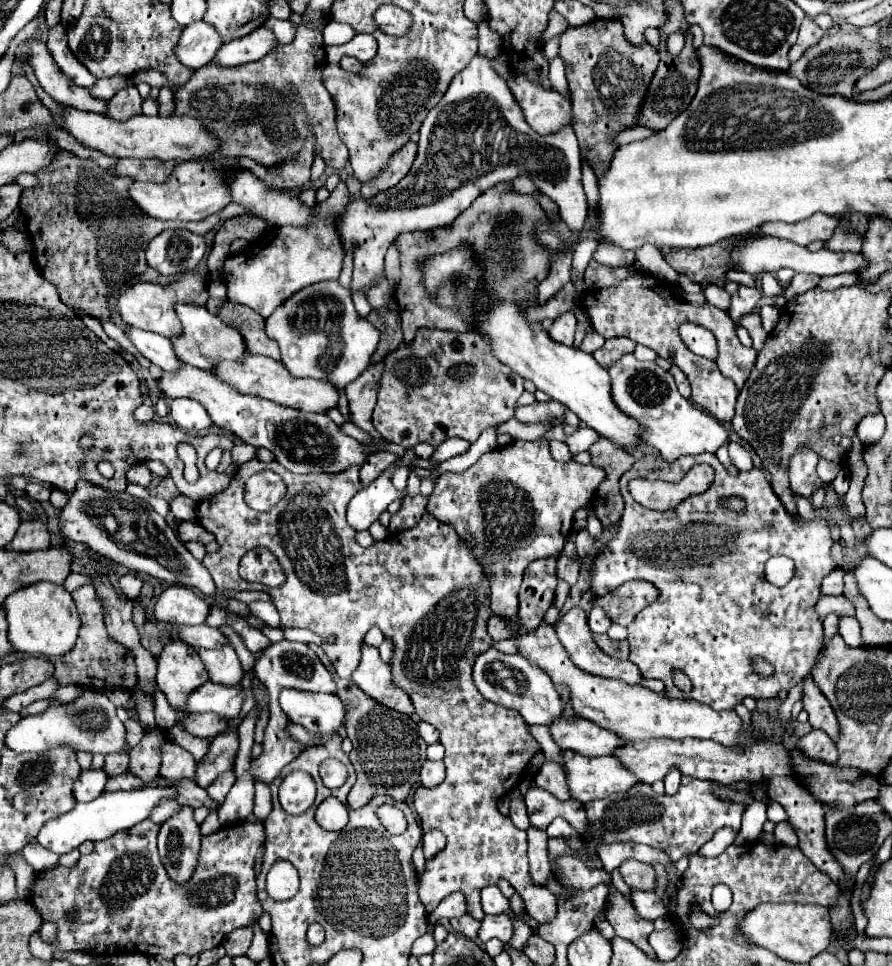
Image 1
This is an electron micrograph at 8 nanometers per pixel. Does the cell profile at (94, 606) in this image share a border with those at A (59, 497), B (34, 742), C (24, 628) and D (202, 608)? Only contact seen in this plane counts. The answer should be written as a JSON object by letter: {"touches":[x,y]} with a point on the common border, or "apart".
{"A":"apart","B":{"touches":[95,688]},"C":{"touches":[79,627]},"D":"apart"}

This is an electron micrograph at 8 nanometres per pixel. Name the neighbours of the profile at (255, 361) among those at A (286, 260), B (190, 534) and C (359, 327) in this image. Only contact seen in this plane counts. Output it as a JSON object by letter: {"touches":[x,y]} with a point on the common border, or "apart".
{"A":"apart","B":"apart","C":{"touches":[307,377]}}

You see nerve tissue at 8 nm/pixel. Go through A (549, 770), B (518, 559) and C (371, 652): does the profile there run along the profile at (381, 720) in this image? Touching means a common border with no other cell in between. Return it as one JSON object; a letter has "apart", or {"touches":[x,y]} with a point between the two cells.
{"A":"apart","B":"apart","C":{"touches":[376,700]}}

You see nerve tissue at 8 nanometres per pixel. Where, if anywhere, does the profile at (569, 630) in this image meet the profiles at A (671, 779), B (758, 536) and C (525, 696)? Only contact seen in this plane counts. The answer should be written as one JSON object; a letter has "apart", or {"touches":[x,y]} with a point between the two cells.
{"A":"apart","B":{"touches":[636,665]},"C":"apart"}

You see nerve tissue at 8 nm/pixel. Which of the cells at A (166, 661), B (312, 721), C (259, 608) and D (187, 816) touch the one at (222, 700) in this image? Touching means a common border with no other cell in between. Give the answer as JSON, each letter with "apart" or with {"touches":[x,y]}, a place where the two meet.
{"A":{"touches":[191,691]},"B":"apart","C":"apart","D":"apart"}

